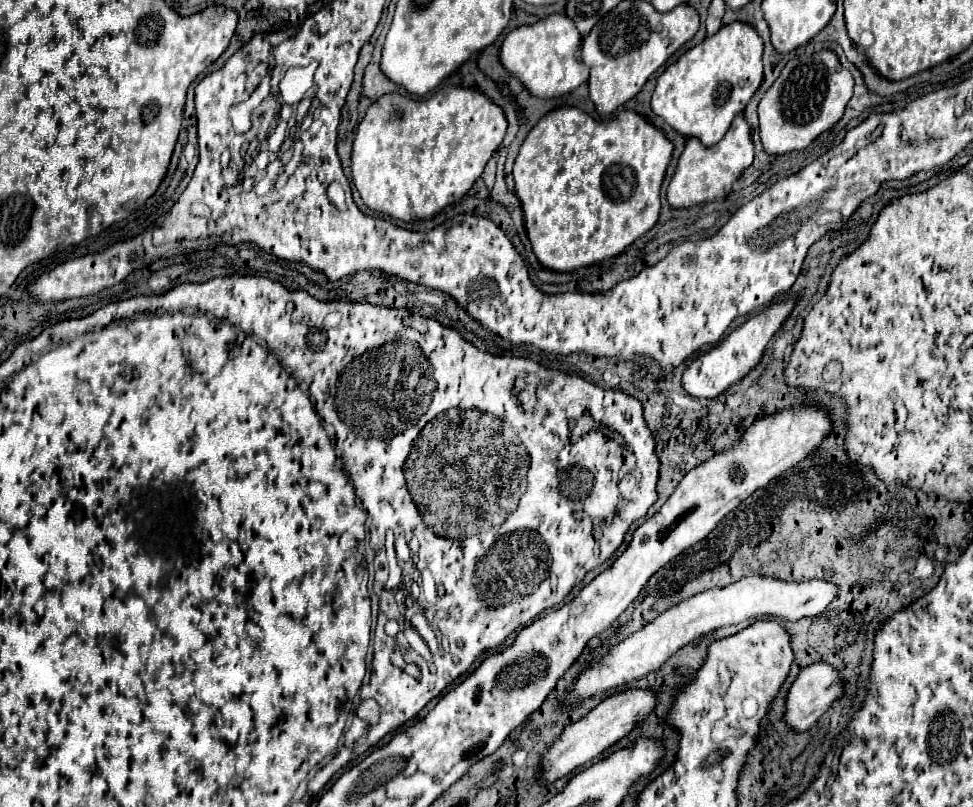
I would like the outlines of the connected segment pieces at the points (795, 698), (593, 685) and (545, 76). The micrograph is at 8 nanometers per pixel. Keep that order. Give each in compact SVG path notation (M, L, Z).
M818 662L818 664L810 664L806 668L800 670L798 678L792 682L788 694L786 694L786 710L784 710L784 722L790 726L792 732L804 732L808 730L812 724L818 722L818 718L834 704L834 700L838 700L842 696L842 684L838 680L836 670L826 664L826 662Z
M750 574L746 578L740 578L728 586L722 588L710 588L704 590L668 610L658 614L652 622L648 622L638 632L630 634L626 640L612 646L598 664L582 670L574 682L566 688L560 708L572 710L580 702L604 694L616 686L622 686L626 682L638 680L646 676L648 672L660 668L676 650L686 646L688 642L710 634L712 630L720 626L740 624L744 620L756 620L760 616L778 616L786 620L800 620L806 616L818 616L824 610L832 606L832 600L836 598L836 586L826 580L808 580L808 582L788 582L780 580L776 576L764 576L764 574Z
M552 14L532 26L520 26L512 30L500 48L500 64L516 76L532 96L558 98L576 90L588 80L588 66L580 60L582 36L566 14Z

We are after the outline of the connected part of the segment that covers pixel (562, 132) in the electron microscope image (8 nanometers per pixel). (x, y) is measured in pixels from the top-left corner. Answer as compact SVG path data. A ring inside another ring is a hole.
M564 106L548 112L526 136L514 162L516 196L522 204L526 232L540 264L554 272L598 264L618 256L658 220L660 188L672 156L672 142L644 116L624 110L616 118L596 122L586 112Z

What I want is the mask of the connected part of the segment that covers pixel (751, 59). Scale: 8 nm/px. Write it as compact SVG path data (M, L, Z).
M734 22L722 26L714 36L704 38L698 46L684 52L678 62L670 64L656 80L656 88L652 92L652 110L656 116L664 118L678 134L686 138L698 138L704 146L712 146L728 132L732 118L740 114L758 86L762 84L762 38L758 32L746 22Z

